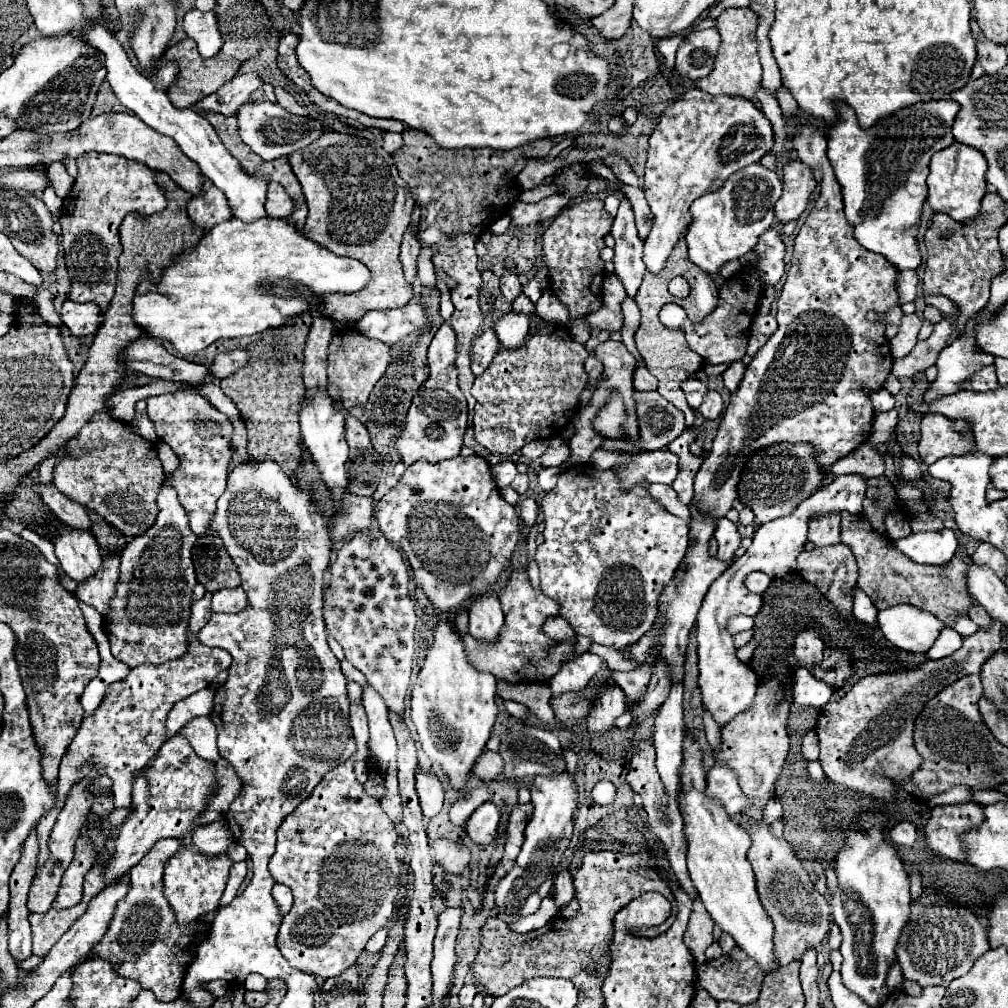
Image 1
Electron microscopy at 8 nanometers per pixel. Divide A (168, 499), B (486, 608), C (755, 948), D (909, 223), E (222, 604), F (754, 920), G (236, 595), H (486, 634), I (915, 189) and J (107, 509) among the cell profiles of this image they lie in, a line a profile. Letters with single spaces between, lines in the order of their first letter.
A
B H
C F
D I
E G
J

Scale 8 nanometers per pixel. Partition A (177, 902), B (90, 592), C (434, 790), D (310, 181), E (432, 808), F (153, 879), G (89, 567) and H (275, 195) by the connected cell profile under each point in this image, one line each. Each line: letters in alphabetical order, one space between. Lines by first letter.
A
B
C E
D
F
G
H

